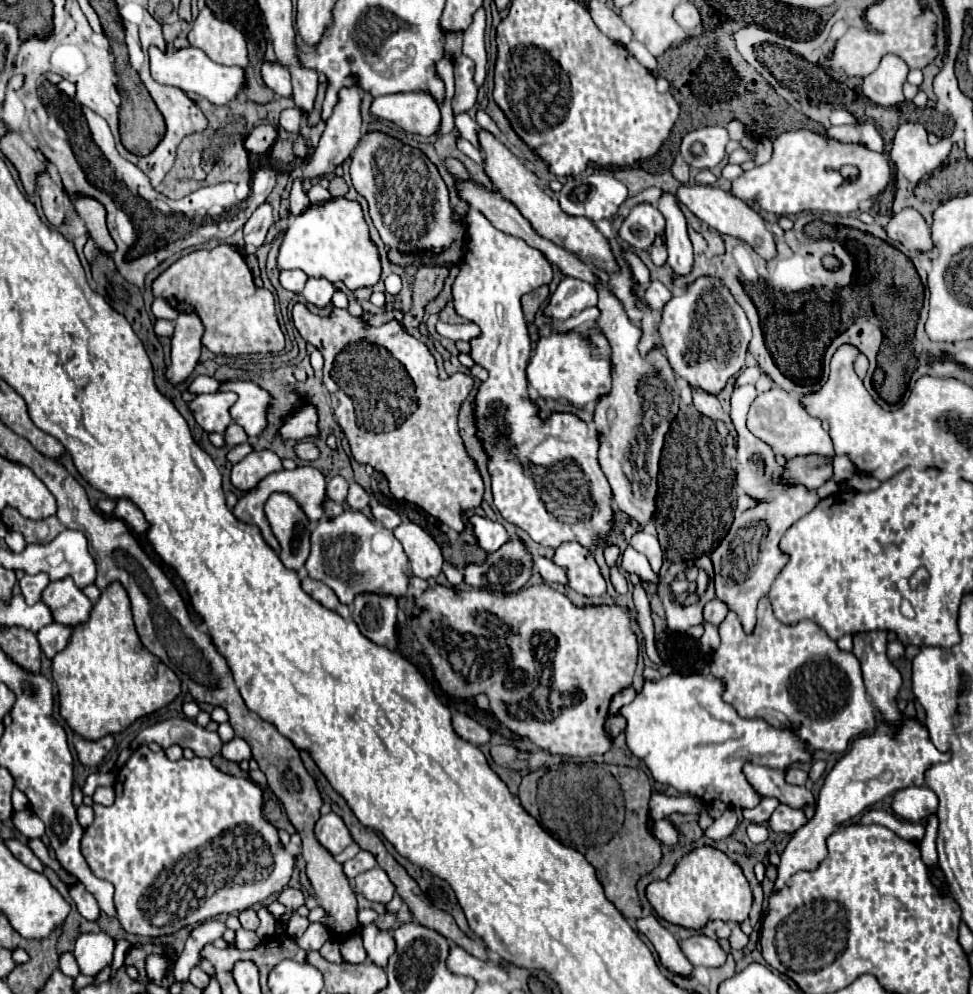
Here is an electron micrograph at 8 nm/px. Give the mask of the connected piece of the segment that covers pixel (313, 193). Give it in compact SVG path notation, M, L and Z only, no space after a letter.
M316 183L316 185L308 191L308 197L310 197L310 203L312 203L314 207L324 205L326 201L330 201L330 199L332 199L332 197L330 197L330 193L328 193L320 183Z

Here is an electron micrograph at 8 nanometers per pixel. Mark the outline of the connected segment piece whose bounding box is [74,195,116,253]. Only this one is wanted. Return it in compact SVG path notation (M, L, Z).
M78 195L74 199L74 209L84 219L88 235L94 239L94 243L106 253L116 251L114 239L110 237L108 227L106 227L106 209L104 209L104 205L100 201L96 201L94 197Z

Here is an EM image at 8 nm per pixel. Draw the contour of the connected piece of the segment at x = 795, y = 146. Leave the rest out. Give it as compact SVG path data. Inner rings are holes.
M796 129L796 131L784 131L774 139L774 155L768 163L754 167L750 171L744 171L738 179L732 181L730 193L746 203L758 203L764 211L776 213L776 215L794 215L794 213L802 213L802 211L814 211L814 213L840 213L840 215L848 215L852 211L858 209L858 203L862 199L872 199L876 195L880 195L888 181L890 181L890 161L886 155L870 151L866 145L862 143L840 143L836 139L830 137L822 137L816 135L812 131L804 131L804 129ZM842 165L856 165L860 169L858 179L856 181L846 181L838 169Z

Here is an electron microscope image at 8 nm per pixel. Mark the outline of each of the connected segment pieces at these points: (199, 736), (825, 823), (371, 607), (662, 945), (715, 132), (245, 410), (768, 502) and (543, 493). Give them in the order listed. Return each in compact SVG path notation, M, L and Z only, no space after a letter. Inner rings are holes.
M168 719L162 723L156 723L144 731L138 733L138 737L130 743L130 749L134 751L140 745L148 745L156 741L162 749L168 749L170 745L178 743L180 747L190 747L196 757L208 757L212 759L214 755L220 753L222 741L218 733L212 733L200 725L196 725L190 719Z
M906 713L900 715L898 725L880 723L876 731L860 735L852 741L848 753L834 765L834 769L826 775L824 787L816 801L814 817L802 825L794 837L788 841L784 853L780 855L778 877L774 881L774 893L782 891L790 877L802 869L814 869L826 857L826 835L832 833L834 827L840 823L860 815L868 805L878 803L880 799L892 795L898 789L906 787L920 787L924 785L924 773L946 759L950 759L950 751L942 753L930 741L930 733L924 725L920 725L918 717L908 717Z
M358 595L352 603L352 619L364 637L390 649L396 647L396 599Z
M646 915L646 917L636 919L636 927L640 933L644 933L652 941L652 945L658 951L660 961L666 969L680 973L680 975L692 973L692 965L682 955L682 949L678 947L678 939L668 929L664 929L654 915Z
M710 125L710 127L702 127L696 131L690 131L684 139L682 139L682 157L686 159L688 165L696 167L696 169L712 169L718 163L722 163L724 159L724 147L730 141L726 127L720 125ZM700 141L704 145L704 153L702 155L694 155L690 151L692 143Z
M226 381L226 383L220 383L220 389L218 391L234 391L238 395L236 403L230 407L230 415L232 415L232 421L238 423L250 437L256 437L262 433L262 429L266 427L266 419L264 419L264 409L268 407L268 401L270 401L270 395L260 389L258 385L250 383L250 381Z
M744 385L734 389L728 415L738 433L738 451L734 459L736 483L740 489L744 489L748 497L754 497L758 503L734 519L728 535L722 539L718 549L710 555L716 573L714 575L716 597L728 603L728 607L738 613L744 631L754 629L756 605L760 597L768 593L772 581L788 563L788 555L780 549L780 537L786 533L786 529L792 523L796 523L800 517L810 513L820 503L820 497L814 493L814 489L808 489L800 483L782 483L784 467L776 463L772 447L748 431L746 415L754 397L756 397L754 385Z
M470 209L464 215L466 225L466 255L458 277L452 283L452 301L458 315L470 319L480 327L480 335L470 339L470 357L482 365L490 377L478 387L474 399L474 425L476 437L482 441L488 455L488 473L492 477L494 507L500 515L524 529L536 543L544 547L560 547L562 543L576 541L586 549L604 547L606 539L614 533L614 511L610 505L612 491L606 475L600 471L596 451L600 435L590 435L588 423L574 413L550 413L548 419L540 417L540 407L528 395L526 367L531 357L531 342L527 323L520 309L520 297L552 281L552 265L546 255L532 249L522 239L498 231L480 211Z

